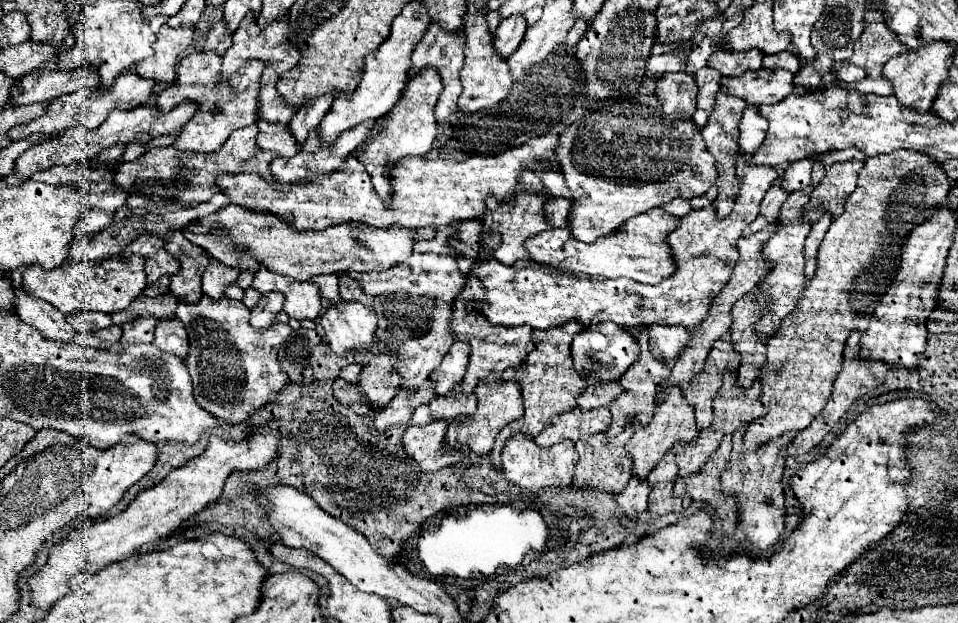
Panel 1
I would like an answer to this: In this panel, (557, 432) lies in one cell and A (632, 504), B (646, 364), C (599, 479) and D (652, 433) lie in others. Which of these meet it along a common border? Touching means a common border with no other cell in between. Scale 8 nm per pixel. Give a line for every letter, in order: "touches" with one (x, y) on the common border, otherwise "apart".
A: apart
B: touches (611, 417)
C: touches (590, 434)
D: apart

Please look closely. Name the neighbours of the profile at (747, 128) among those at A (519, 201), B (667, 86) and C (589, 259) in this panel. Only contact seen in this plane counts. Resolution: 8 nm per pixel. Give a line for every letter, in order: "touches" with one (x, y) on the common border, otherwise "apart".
A: touches (504, 263)
B: apart
C: touches (621, 276)

